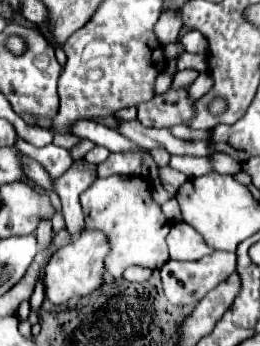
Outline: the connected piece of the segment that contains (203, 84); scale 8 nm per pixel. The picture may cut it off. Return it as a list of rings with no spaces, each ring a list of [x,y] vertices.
[[[208,72],[200,73],[198,78],[188,89],[190,99],[193,99],[194,101],[198,100],[212,88],[212,85],[213,80],[210,77],[210,74]]]

